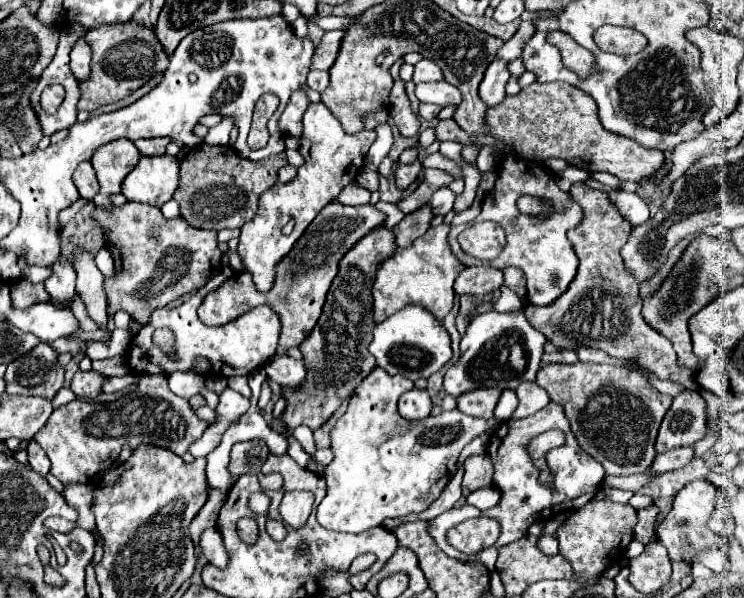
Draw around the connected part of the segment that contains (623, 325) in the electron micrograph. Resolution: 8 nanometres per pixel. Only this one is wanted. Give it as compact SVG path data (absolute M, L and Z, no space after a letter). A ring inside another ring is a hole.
M574 183L570 189L570 195L582 205L584 209L584 221L576 227L568 231L568 239L574 245L574 251L580 259L580 267L578 267L578 275L572 281L572 285L568 287L568 291L558 297L558 301L554 301L552 305L546 307L546 329L538 329L548 341L552 341L558 349L574 349L576 345L586 345L586 347L596 347L606 351L610 357L616 359L636 359L644 369L650 369L656 377L660 379L672 379L678 381L686 387L694 387L696 383L692 383L694 373L690 369L684 369L678 365L676 361L676 351L672 349L672 343L668 339L664 339L660 333L656 333L642 317L642 301L638 297L638 283L636 279L626 271L620 249L622 245L628 241L628 235L632 231L632 225L618 213L616 205L608 199L606 193L590 189L586 183Z

